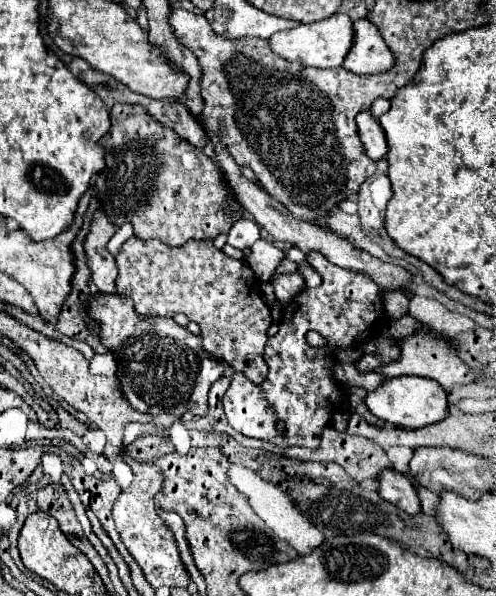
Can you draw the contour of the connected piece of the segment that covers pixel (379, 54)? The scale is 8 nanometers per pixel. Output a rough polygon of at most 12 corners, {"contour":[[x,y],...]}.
{"contour":[[367,19],[343,67],[357,75],[389,71],[395,55]]}

